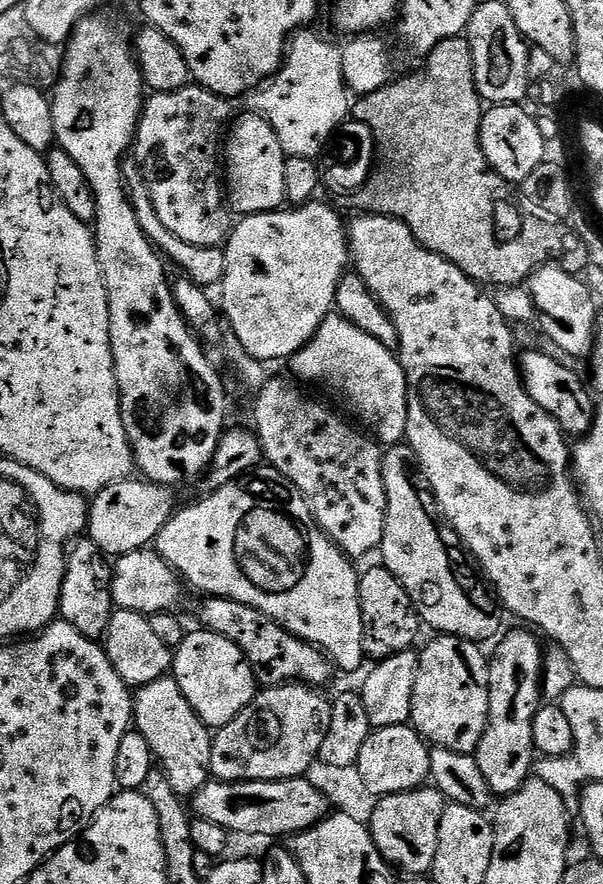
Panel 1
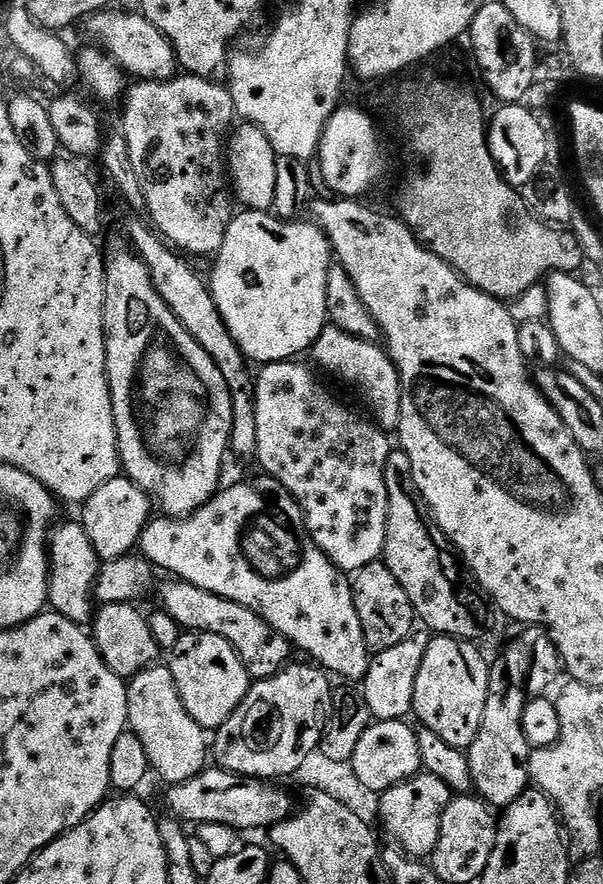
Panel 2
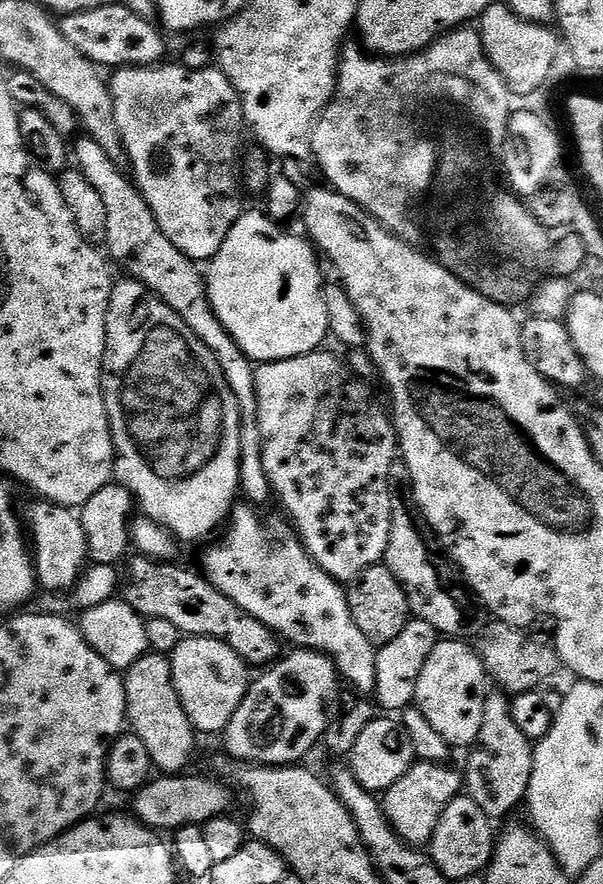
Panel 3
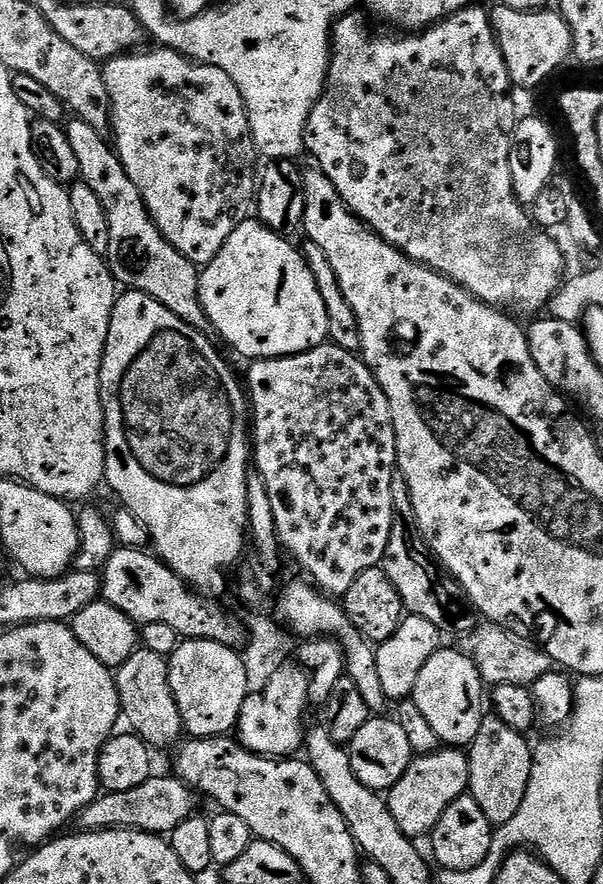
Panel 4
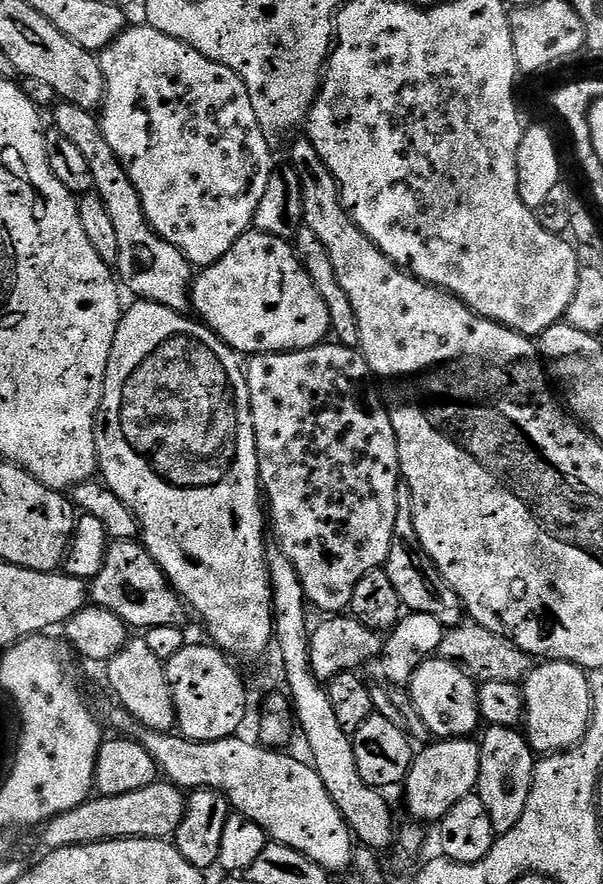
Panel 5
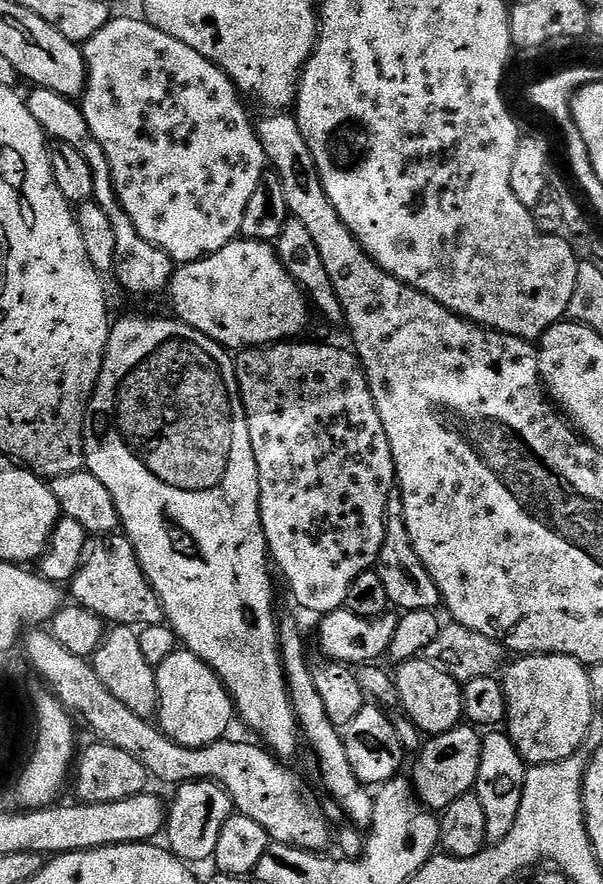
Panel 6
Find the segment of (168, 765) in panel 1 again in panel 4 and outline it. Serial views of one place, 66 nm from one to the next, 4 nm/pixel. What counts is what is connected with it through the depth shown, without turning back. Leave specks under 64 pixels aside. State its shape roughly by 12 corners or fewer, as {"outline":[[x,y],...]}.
{"outline":[[141,646],[114,675],[123,719],[156,750],[185,730],[168,660]]}

